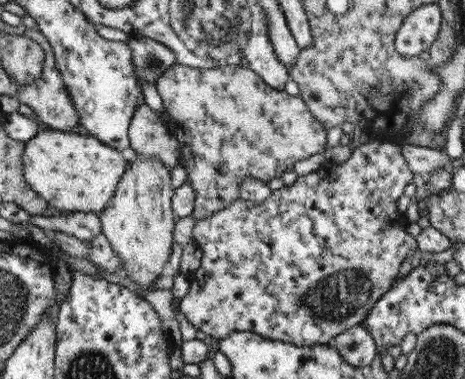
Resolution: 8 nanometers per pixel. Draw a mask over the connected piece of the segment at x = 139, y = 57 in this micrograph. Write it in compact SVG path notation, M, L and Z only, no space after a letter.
M129 37L132 50L132 66L140 80L156 84L158 76L176 62L176 56L166 45L150 38Z

